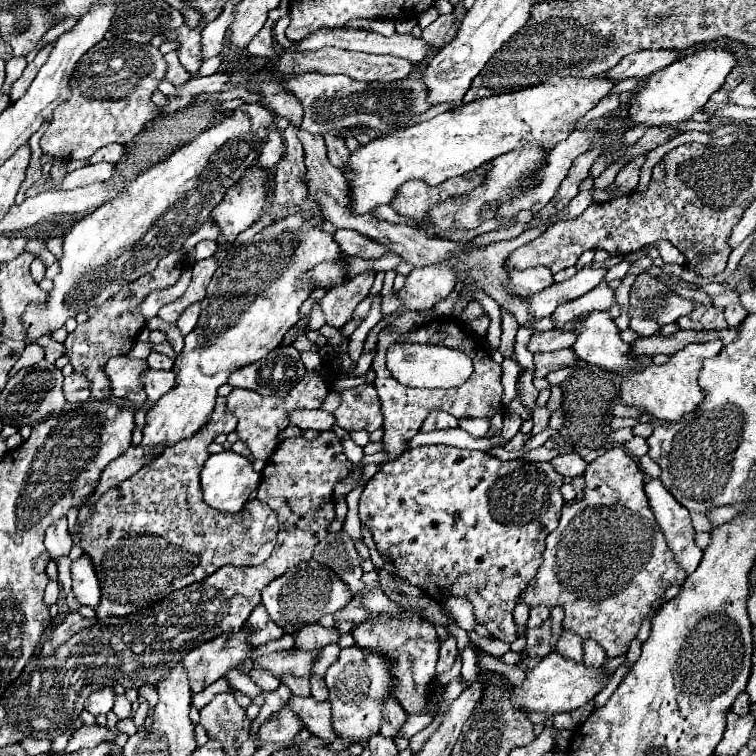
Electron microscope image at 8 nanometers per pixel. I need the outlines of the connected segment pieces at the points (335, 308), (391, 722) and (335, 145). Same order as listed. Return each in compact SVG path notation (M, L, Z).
M368 270L364 274L358 274L350 282L328 290L328 294L322 298L322 310L326 314L326 324L334 328L342 328L350 318L358 302L362 302L374 284L374 270Z
M396 700L386 702L384 708L386 708L386 714L384 714L384 720L382 720L380 734L384 734L384 736L392 736L392 738L394 738L394 736L400 732L402 724L406 722L408 714L406 714L406 710L404 710Z
M326 134L324 140L326 140L326 146L328 146L328 158L330 158L330 162L344 172L346 170L346 162L350 158L350 150L346 148L346 144L342 140L338 140L338 138L330 136L330 134Z

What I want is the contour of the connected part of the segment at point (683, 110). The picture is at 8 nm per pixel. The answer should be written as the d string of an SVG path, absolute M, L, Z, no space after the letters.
M698 46L692 54L678 58L674 64L654 72L644 88L636 94L636 102L640 110L632 110L630 104L630 120L634 126L662 126L662 124L678 124L688 120L694 112L702 110L708 98L722 88L726 76L738 64L736 56L728 48L710 48Z

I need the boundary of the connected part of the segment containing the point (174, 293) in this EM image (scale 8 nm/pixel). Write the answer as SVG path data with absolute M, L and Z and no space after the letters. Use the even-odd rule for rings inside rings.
M186 268L186 270L182 272L182 276L180 276L178 284L174 284L174 286L170 286L170 288L164 288L164 290L156 290L156 292L148 294L148 296L144 298L144 302L140 304L140 308L138 308L138 310L140 310L140 314L142 314L146 320L154 318L162 306L166 306L166 304L174 302L180 294L184 294L184 290L186 290L186 288L188 288L188 284L190 284L190 278L192 278L190 268Z

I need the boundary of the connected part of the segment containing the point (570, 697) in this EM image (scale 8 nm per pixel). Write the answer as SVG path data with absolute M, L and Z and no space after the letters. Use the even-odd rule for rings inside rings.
M550 652L546 658L542 658L528 674L522 686L516 686L512 692L512 706L518 710L528 712L572 712L584 704L588 704L600 690L604 690L610 682L612 674L608 674L602 666L586 666L584 662L570 662L568 658L562 658L558 652Z

